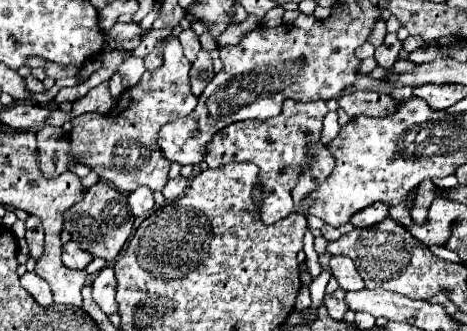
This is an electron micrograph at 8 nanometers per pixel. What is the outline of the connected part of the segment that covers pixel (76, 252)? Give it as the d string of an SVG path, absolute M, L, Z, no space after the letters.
M69 241L63 245L63 265L71 269L85 269L93 257L83 251L75 241Z

